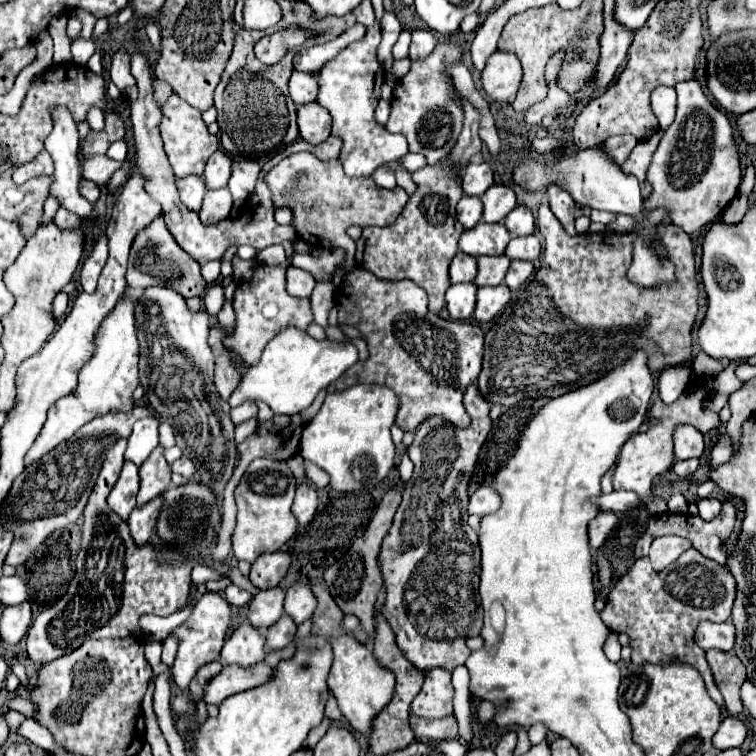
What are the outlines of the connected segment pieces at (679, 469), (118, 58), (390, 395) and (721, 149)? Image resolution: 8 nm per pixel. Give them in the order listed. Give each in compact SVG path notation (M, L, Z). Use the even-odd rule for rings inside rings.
M688 459L688 461L676 461L672 469L674 469L676 475L680 475L680 477L688 477L688 475L692 475L692 473L698 469L698 465L700 465L698 459Z
M118 51L112 59L112 67L110 67L110 79L116 87L124 89L128 85L136 85L136 79L130 73L130 55L124 51Z
M354 385L342 393L328 393L318 415L302 431L300 455L322 467L332 477L330 485L336 491L374 487L394 465L390 427L398 409L398 395L384 385Z
M678 83L676 93L676 119L664 131L664 137L646 171L652 185L652 193L646 203L648 207L668 207L672 211L672 223L688 233L694 233L710 225L730 205L738 193L742 169L734 129L726 113L718 111L708 101L700 83Z

